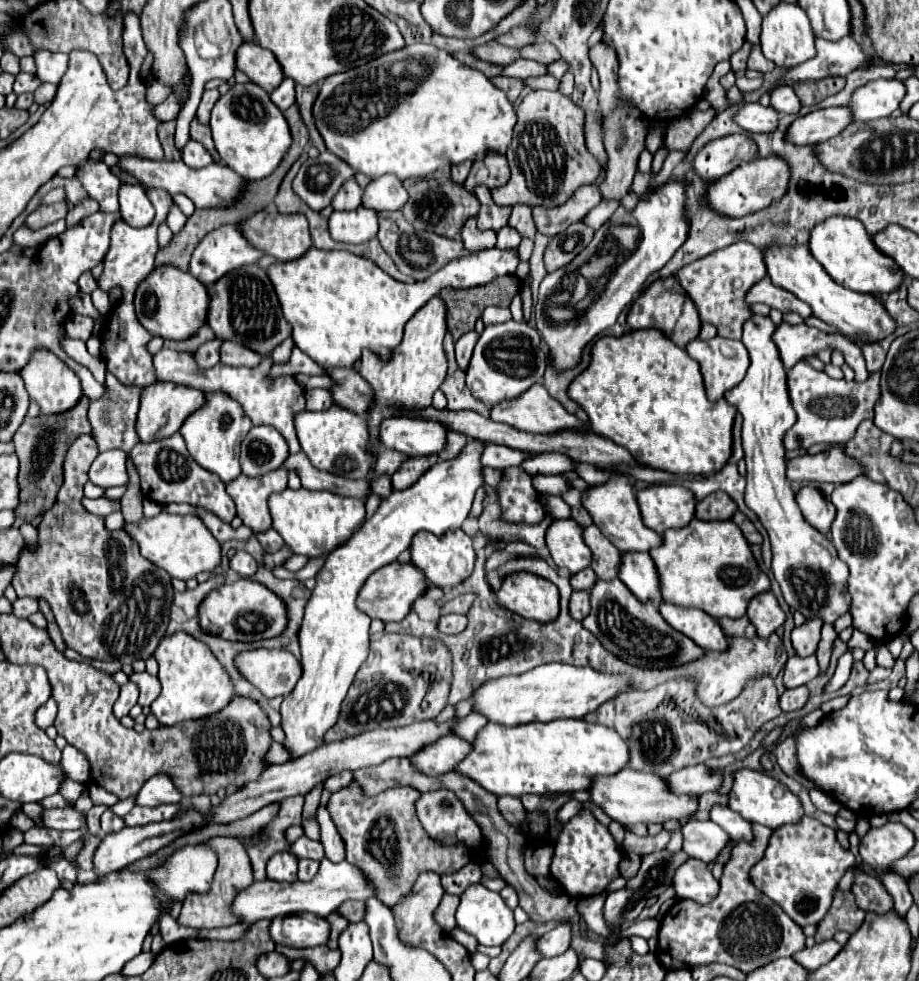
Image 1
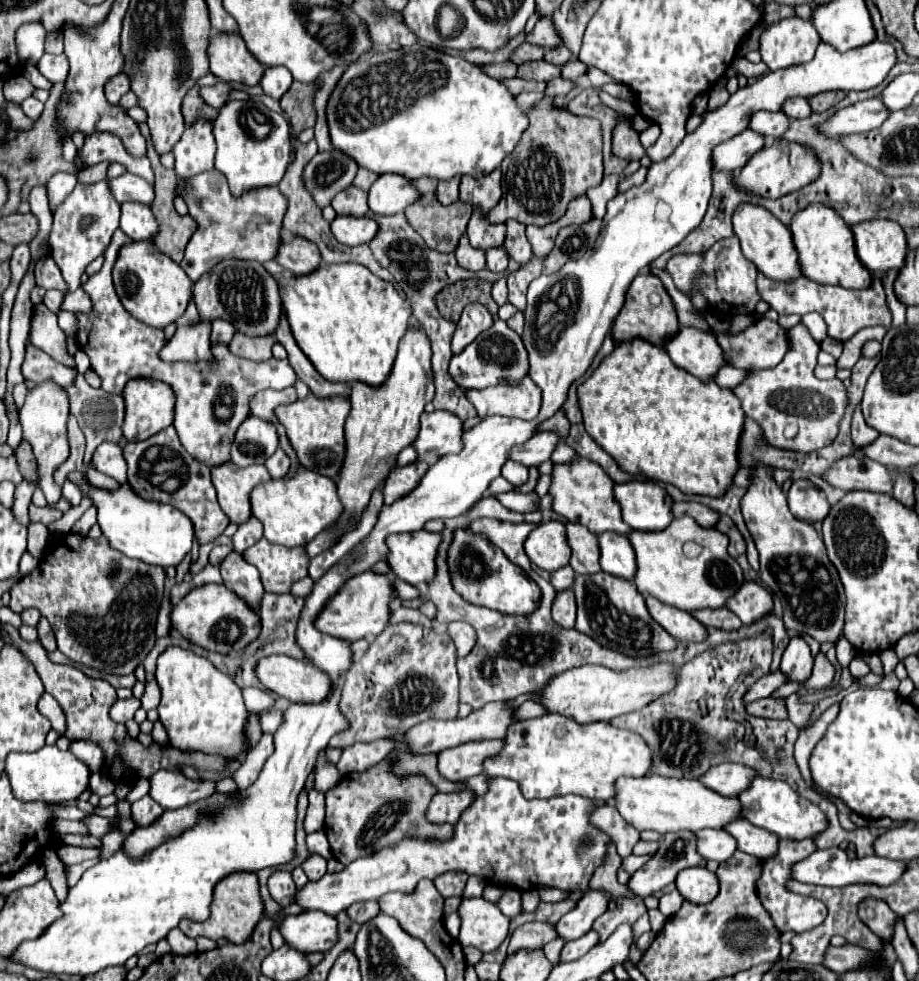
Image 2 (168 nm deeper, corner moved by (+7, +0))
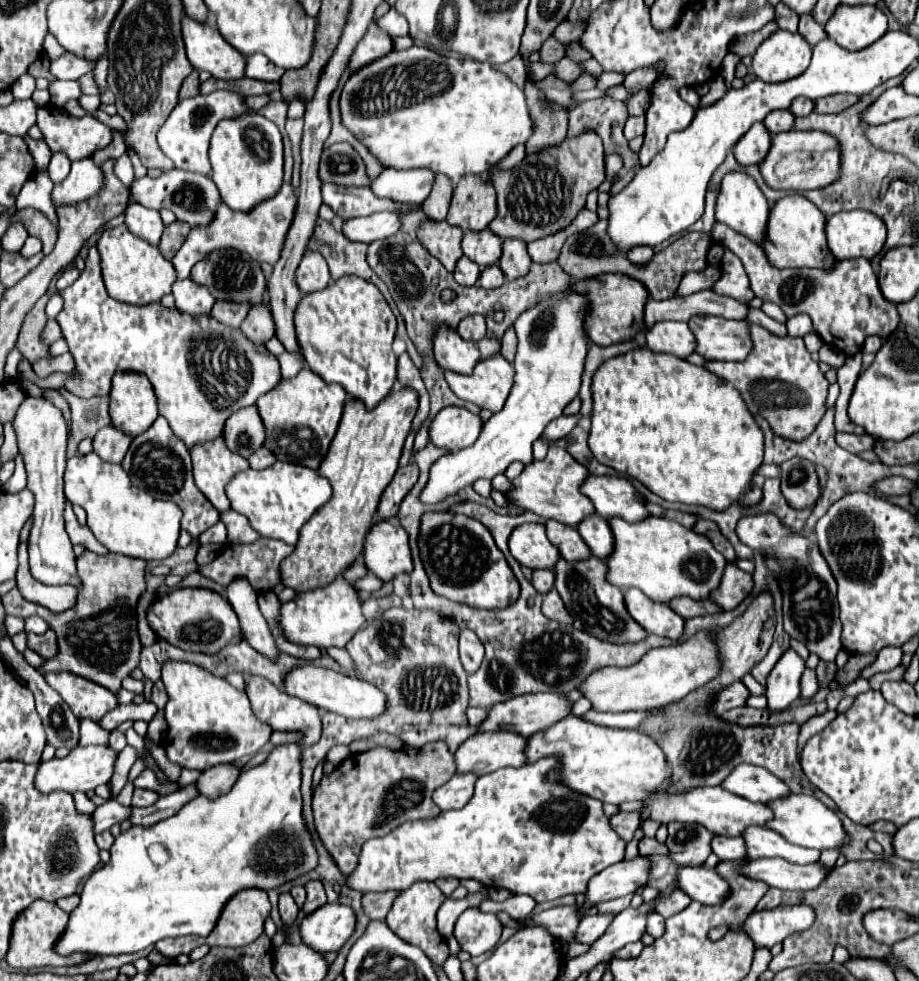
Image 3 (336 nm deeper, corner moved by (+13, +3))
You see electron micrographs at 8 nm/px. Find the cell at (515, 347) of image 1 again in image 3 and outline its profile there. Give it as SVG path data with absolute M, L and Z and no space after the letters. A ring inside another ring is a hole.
M439 326L433 342L435 360L443 370L457 374L471 374L473 366L481 360L497 356L501 352L501 340L497 336L483 336L481 340L463 340L447 326Z

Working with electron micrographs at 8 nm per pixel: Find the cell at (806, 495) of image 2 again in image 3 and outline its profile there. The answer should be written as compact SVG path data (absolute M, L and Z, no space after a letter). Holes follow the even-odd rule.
M793 458L789 462L783 462L781 470L783 470L781 492L783 492L785 500L797 510L815 506L815 502L819 498L815 466L801 458Z

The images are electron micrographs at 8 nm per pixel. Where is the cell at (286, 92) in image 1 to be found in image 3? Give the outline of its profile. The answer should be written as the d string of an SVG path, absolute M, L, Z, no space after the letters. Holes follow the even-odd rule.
M253 54L253 56L245 58L245 60L247 60L247 68L245 68L245 76L247 78L261 80L261 82L279 82L281 76L285 74L285 70L277 68L263 54Z

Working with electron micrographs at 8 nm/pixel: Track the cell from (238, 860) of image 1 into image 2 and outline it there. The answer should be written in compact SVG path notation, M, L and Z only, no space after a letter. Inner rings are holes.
M235 873L225 877L217 887L215 887L215 897L213 897L213 905L211 905L211 917L203 923L197 921L181 921L179 929L191 937L207 937L207 939L227 939L233 945L241 945L243 941L247 941L255 929L255 925L261 921L265 913L265 905L259 893L259 881L255 873Z

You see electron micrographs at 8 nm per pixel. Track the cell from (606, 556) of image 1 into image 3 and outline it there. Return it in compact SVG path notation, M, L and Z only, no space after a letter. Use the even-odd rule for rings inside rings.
M547 520L545 524L547 528L547 538L559 548L561 556L567 562L581 562L581 560L589 560L591 550L589 546L583 542L583 538L579 536L579 532L571 526L565 526L557 520Z

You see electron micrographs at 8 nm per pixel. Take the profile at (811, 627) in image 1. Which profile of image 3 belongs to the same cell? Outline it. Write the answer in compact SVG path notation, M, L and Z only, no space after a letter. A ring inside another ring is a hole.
M785 650L775 668L767 678L767 700L769 710L789 708L801 694L801 674L805 670L805 660L795 650Z

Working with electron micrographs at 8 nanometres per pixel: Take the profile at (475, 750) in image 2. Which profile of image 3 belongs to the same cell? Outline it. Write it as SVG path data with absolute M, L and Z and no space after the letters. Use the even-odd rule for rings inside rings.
M483 732L467 738L455 752L457 774L489 774L499 768L525 764L525 738L513 732Z

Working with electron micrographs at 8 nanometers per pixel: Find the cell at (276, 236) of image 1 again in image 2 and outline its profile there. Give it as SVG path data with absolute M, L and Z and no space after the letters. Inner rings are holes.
M293 237L291 241L281 243L275 261L293 275L309 275L323 263L317 245L301 237Z

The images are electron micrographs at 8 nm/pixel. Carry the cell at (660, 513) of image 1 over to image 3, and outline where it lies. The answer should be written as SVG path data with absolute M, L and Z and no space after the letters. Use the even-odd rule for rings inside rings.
M589 476L581 486L581 492L605 520L619 516L627 522L641 522L649 516L645 500L623 476Z

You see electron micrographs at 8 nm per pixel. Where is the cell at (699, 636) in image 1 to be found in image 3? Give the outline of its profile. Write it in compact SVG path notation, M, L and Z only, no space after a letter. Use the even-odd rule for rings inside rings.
M633 588L625 592L625 604L629 614L649 632L657 636L667 636L679 640L685 632L685 620L675 614L667 604L649 600L641 590Z

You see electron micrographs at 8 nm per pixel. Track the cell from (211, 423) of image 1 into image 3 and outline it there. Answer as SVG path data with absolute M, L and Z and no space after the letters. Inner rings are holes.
M93 246L89 248L89 256L85 260L85 270L81 276L75 280L73 286L65 288L61 292L65 298L65 306L57 316L57 322L63 330L63 338L69 344L69 350L75 358L77 364L77 376L73 380L65 382L65 388L71 390L73 394L81 398L91 398L91 396L107 396L111 390L111 378L115 372L143 372L145 376L151 378L151 384L159 396L159 414L167 418L173 434L185 442L185 446L191 450L197 444L211 442L223 434L225 420L239 408L253 406L259 396L267 394L281 382L281 370L279 362L273 354L269 354L263 346L253 346L241 330L229 330L227 326L217 324L211 316L187 316L177 312L177 308L167 310L161 304L149 304L149 306L131 306L131 304L121 304L113 300L101 278L101 256L99 250ZM213 336L221 338L223 342L209 342ZM195 340L207 340L207 342L197 342L197 362L201 362L201 378L195 374L193 366L193 342ZM217 350L217 352L215 352ZM237 374L237 378L233 378ZM213 390L213 404L203 392Z

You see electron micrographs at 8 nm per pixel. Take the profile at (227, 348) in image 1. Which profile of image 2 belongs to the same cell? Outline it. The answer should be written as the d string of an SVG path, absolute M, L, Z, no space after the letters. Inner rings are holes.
M235 333L229 349L245 359L251 361L267 361L271 357L271 347L275 343L273 335L267 337L247 337L245 333Z

